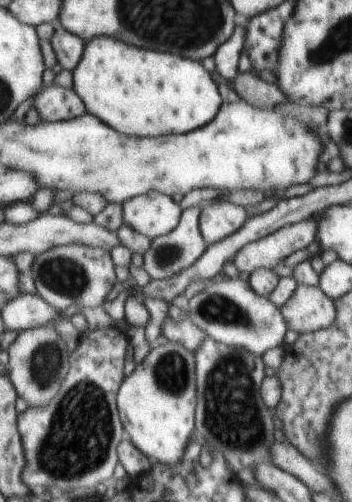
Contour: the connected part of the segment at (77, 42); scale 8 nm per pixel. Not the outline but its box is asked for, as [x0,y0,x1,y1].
[52,23,84,71]

